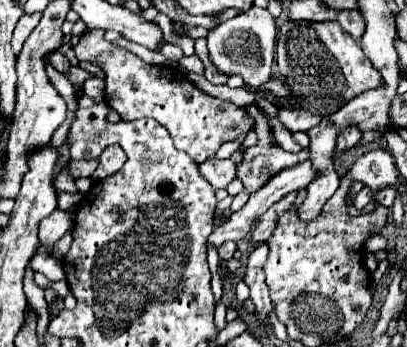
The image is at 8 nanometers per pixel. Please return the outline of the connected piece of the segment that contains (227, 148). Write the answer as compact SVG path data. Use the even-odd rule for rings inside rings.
M243 132L242 134L239 135L239 137L235 141L222 144L222 146L218 149L218 151L215 154L216 158L218 159L230 158L231 155L239 148L242 141L245 139L246 135L247 132Z

